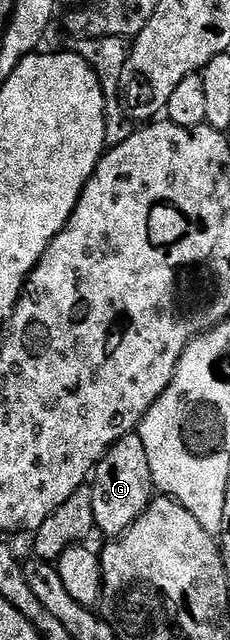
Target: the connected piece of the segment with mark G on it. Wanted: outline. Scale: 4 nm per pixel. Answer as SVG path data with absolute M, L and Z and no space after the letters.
M140 435L119 438L103 454L91 473L91 506L95 510L93 523L105 538L116 538L129 529L153 501L155 489L151 478L151 465L147 463L147 450L143 450Z

